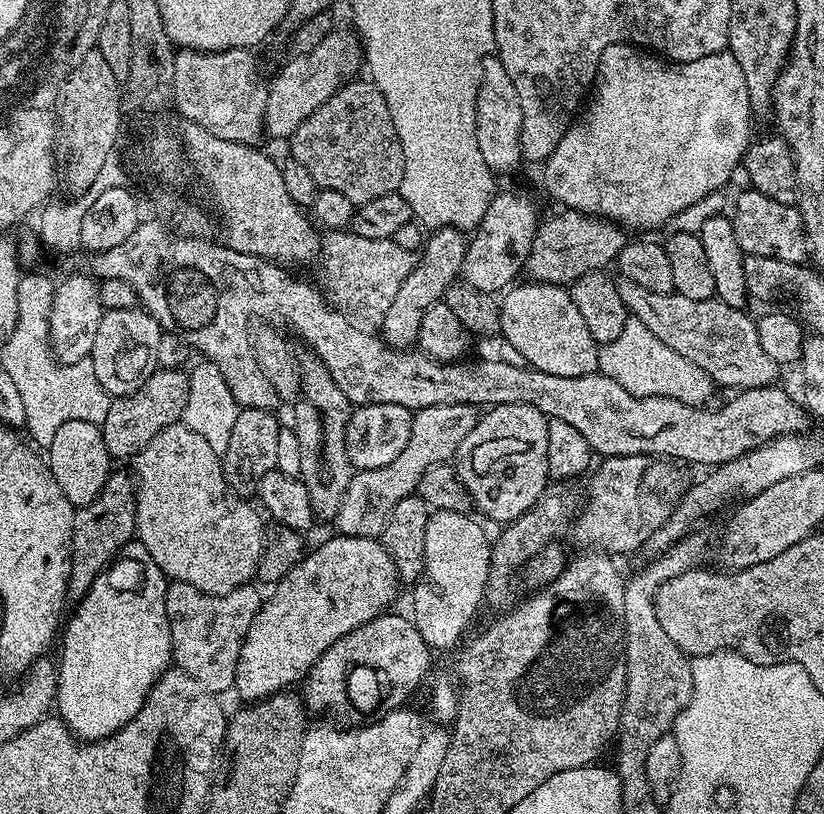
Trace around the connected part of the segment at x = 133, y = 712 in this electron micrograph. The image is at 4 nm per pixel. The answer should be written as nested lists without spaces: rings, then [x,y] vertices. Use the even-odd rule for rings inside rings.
[[[129,542],[94,578],[94,586],[78,601],[80,609],[67,617],[62,628],[64,645],[58,659],[55,707],[64,725],[81,741],[104,740],[126,726],[140,713],[150,690],[173,663],[166,618],[169,583],[146,546]]]

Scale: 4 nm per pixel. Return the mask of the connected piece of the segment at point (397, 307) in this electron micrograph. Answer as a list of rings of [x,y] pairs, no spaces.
[[[437,228],[423,242],[414,270],[406,274],[406,282],[402,282],[390,310],[386,310],[382,321],[382,339],[391,346],[408,350],[420,339],[422,330],[422,314],[430,306],[441,303],[450,285],[457,283],[464,270],[464,259],[468,249],[469,237],[459,228]]]

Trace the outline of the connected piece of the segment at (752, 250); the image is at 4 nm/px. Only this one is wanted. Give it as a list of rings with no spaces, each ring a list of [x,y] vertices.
[[[759,190],[747,191],[742,193],[737,200],[735,197],[734,208],[736,204],[736,212],[731,213],[734,234],[738,234],[738,246],[742,246],[744,253],[749,256],[765,256],[791,264],[804,264],[808,260],[808,247],[806,246],[806,230],[799,207],[792,205],[791,208],[790,205],[783,204],[780,198],[767,196],[766,193]]]

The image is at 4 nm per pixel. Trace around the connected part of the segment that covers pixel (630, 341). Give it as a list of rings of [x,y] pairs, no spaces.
[[[630,318],[622,328],[622,334],[614,338],[614,342],[603,345],[600,351],[599,373],[601,376],[614,378],[618,386],[622,386],[635,396],[661,396],[674,398],[678,402],[704,406],[714,391],[712,380],[694,362],[690,362],[678,350],[670,350],[662,338],[654,338],[650,330],[635,318]]]

